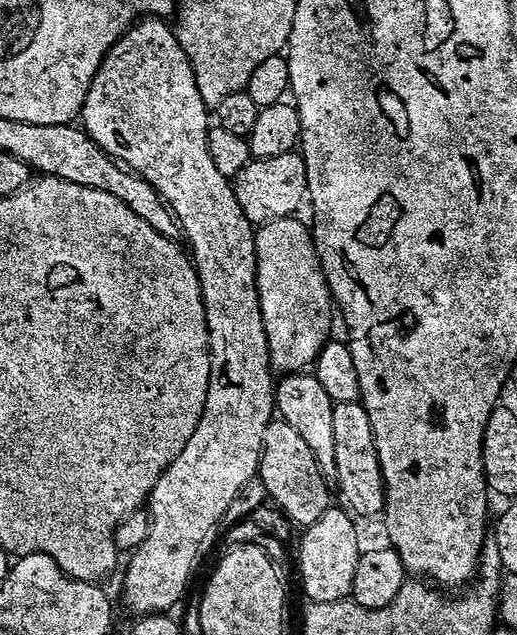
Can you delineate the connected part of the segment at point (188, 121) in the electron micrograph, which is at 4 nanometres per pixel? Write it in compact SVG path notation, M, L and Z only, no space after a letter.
M147 16L138 19L129 30L126 30L119 36L116 44L112 44L112 48L106 54L106 58L100 64L100 68L88 88L88 96L84 100L80 115L80 126L85 130L87 136L92 141L95 141L104 152L117 159L127 170L135 172L135 174L146 180L156 190L159 197L163 199L167 208L174 215L175 220L178 222L178 229L184 235L184 238L186 234L187 243L185 242L185 245L188 247L189 257L194 263L194 271L198 274L198 283L200 284L202 303L204 304L204 316L206 317L206 327L208 328L208 344L210 345L208 392L204 400L202 419L196 424L196 432L192 432L192 436L188 436L188 444L184 444L180 456L176 456L176 460L172 460L172 464L168 464L168 468L160 476L160 480L156 480L156 484L152 488L148 499L148 513L150 515L148 536L144 536L142 543L129 555L130 563L127 564L126 575L122 578L122 602L134 613L134 616L145 616L155 612L169 611L169 606L174 606L181 600L182 593L185 592L186 585L189 584L190 577L194 574L194 565L197 564L198 557L201 556L202 549L206 546L206 541L213 536L214 529L220 526L224 512L228 512L228 504L232 504L236 492L240 492L242 485L257 475L258 465L262 459L264 432L276 414L276 378L271 369L270 341L266 335L265 328L266 316L262 312L261 298L258 295L257 288L256 230L248 220L248 216L244 216L244 208L240 208L240 200L236 200L233 181L226 178L224 172L218 171L216 164L212 164L212 156L208 156L208 136L206 132L211 125L212 118L211 115L210 118L206 115L206 110L208 110L208 103L200 96L200 88L196 84L196 76L192 72L192 64L188 60L184 48L178 42L178 35L172 29L171 23L161 18Z

